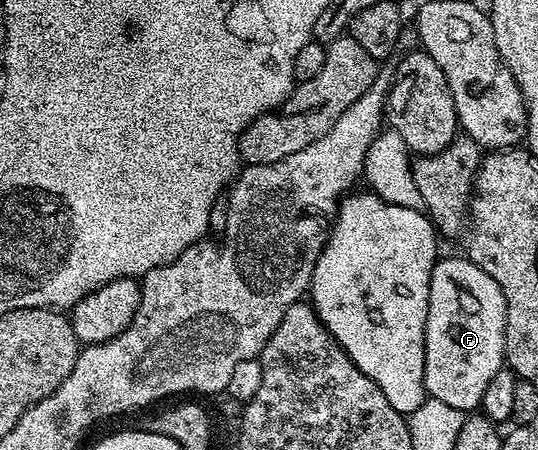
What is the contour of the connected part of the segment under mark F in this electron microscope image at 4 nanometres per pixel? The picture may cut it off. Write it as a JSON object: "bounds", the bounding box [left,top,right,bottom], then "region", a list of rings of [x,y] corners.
{"bounds":[423,256,507,411],"region":[[[470,256],[463,257],[447,257],[436,260],[433,271],[431,272],[431,286],[429,287],[429,311],[427,312],[427,350],[425,351],[425,375],[423,376],[423,386],[427,389],[430,396],[441,399],[441,403],[449,403],[449,407],[457,407],[464,411],[475,411],[480,408],[483,396],[485,395],[485,387],[489,387],[489,379],[493,379],[493,375],[497,375],[497,371],[504,368],[505,365],[505,346],[507,336],[505,335],[505,323],[507,322],[507,304],[505,303],[505,295],[501,291],[501,287],[497,287],[497,283],[489,275],[485,275],[485,271],[481,271],[481,267],[477,267],[477,263],[473,263]]]}

